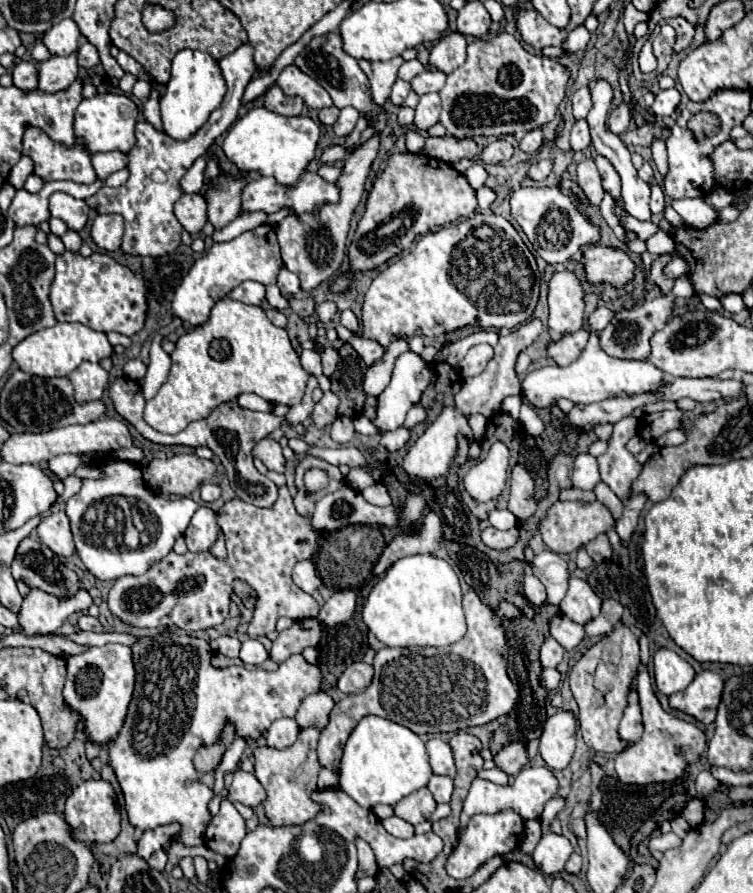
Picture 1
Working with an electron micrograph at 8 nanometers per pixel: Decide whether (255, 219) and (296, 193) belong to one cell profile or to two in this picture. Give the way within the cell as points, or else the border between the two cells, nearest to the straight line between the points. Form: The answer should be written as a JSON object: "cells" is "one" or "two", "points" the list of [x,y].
{"cells":"two","points":[[241,214],[261,211],[271,215],[276,214],[279,210],[287,209],[288,215]]}

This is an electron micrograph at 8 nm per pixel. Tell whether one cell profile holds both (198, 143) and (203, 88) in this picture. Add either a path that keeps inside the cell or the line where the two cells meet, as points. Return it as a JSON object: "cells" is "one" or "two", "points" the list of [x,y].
{"cells":"two","points":[[163,131],[173,140],[188,140],[209,120],[211,112],[219,108],[226,94],[226,82],[218,61]]}

